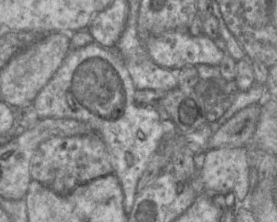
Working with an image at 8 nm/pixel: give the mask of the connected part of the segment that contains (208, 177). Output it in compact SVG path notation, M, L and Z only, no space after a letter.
M220 147L209 149L199 157L199 173L204 191L233 192L239 201L249 193L250 167L246 147Z

